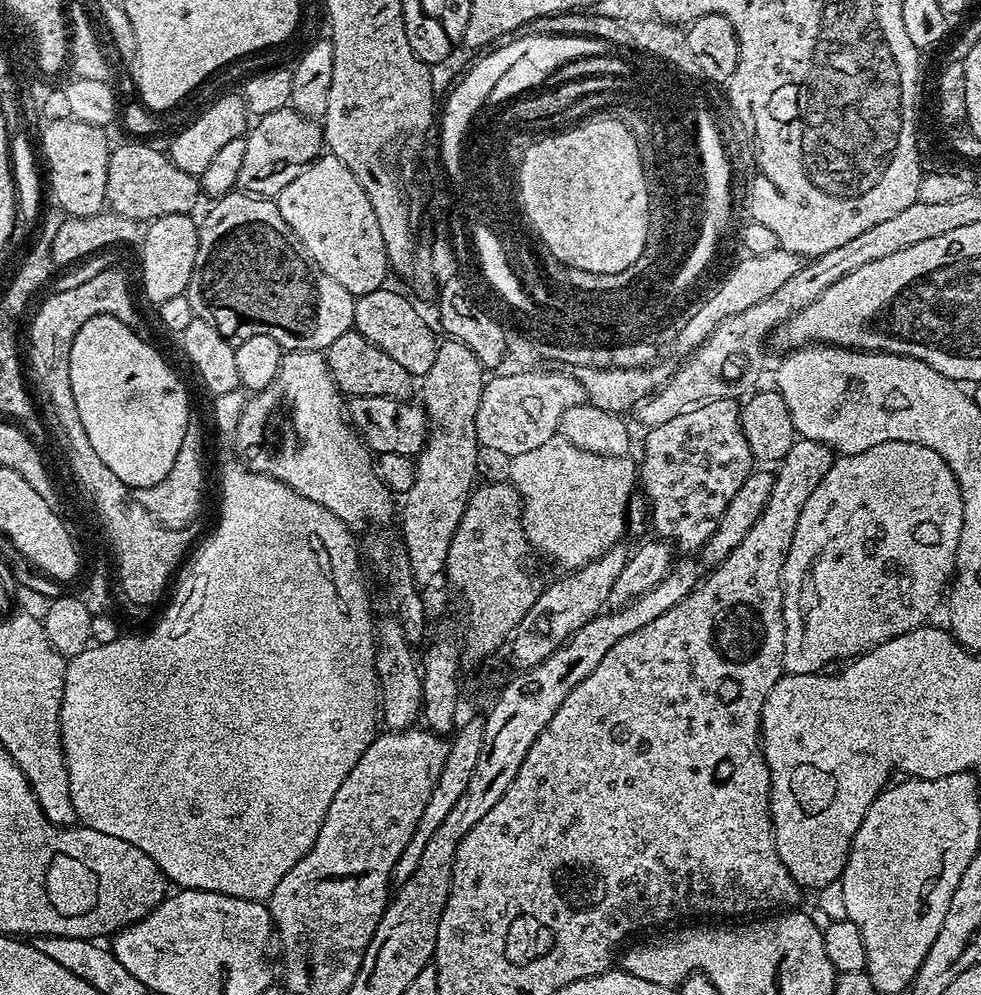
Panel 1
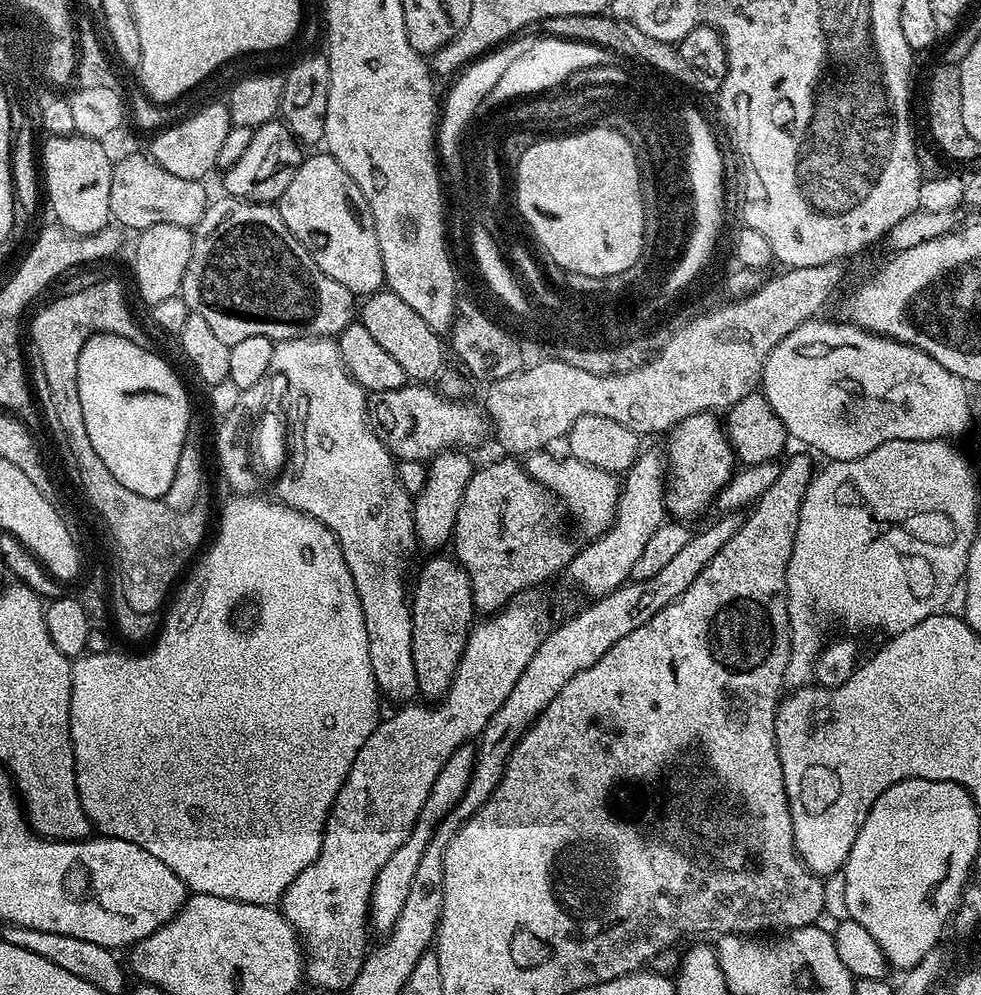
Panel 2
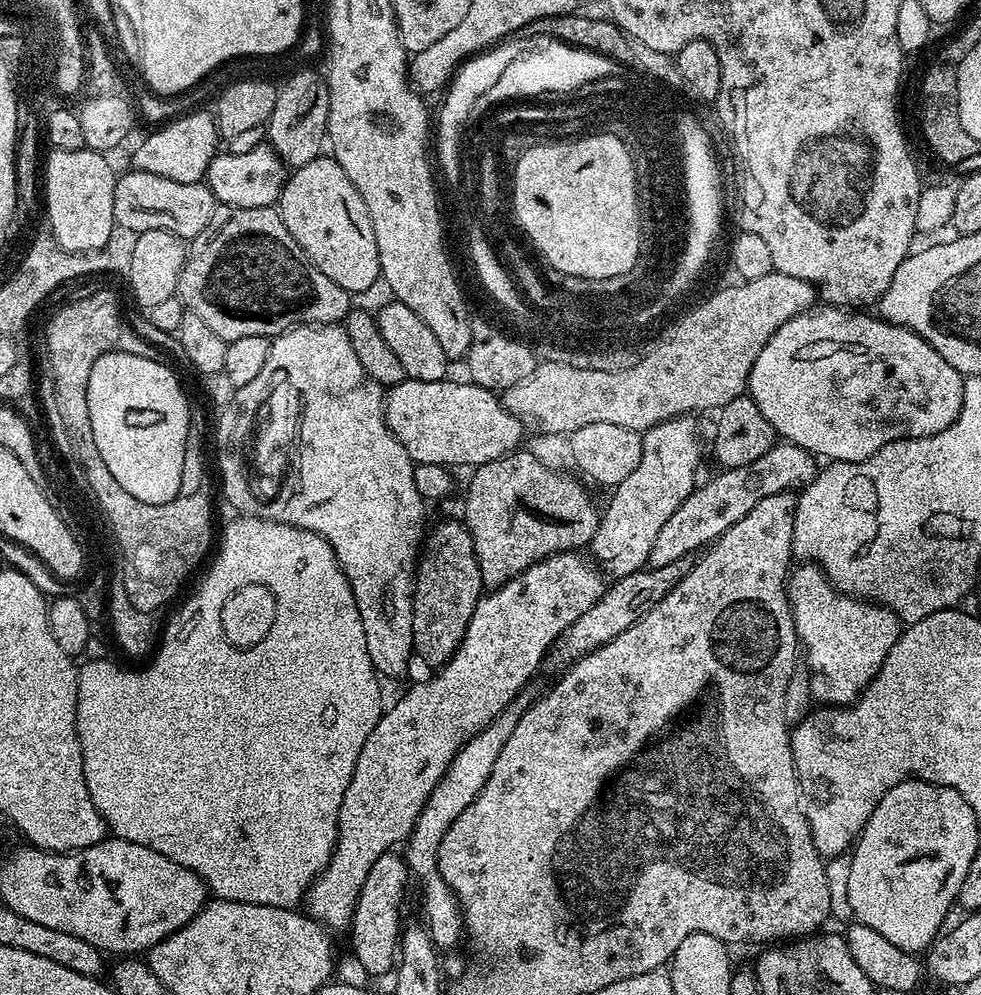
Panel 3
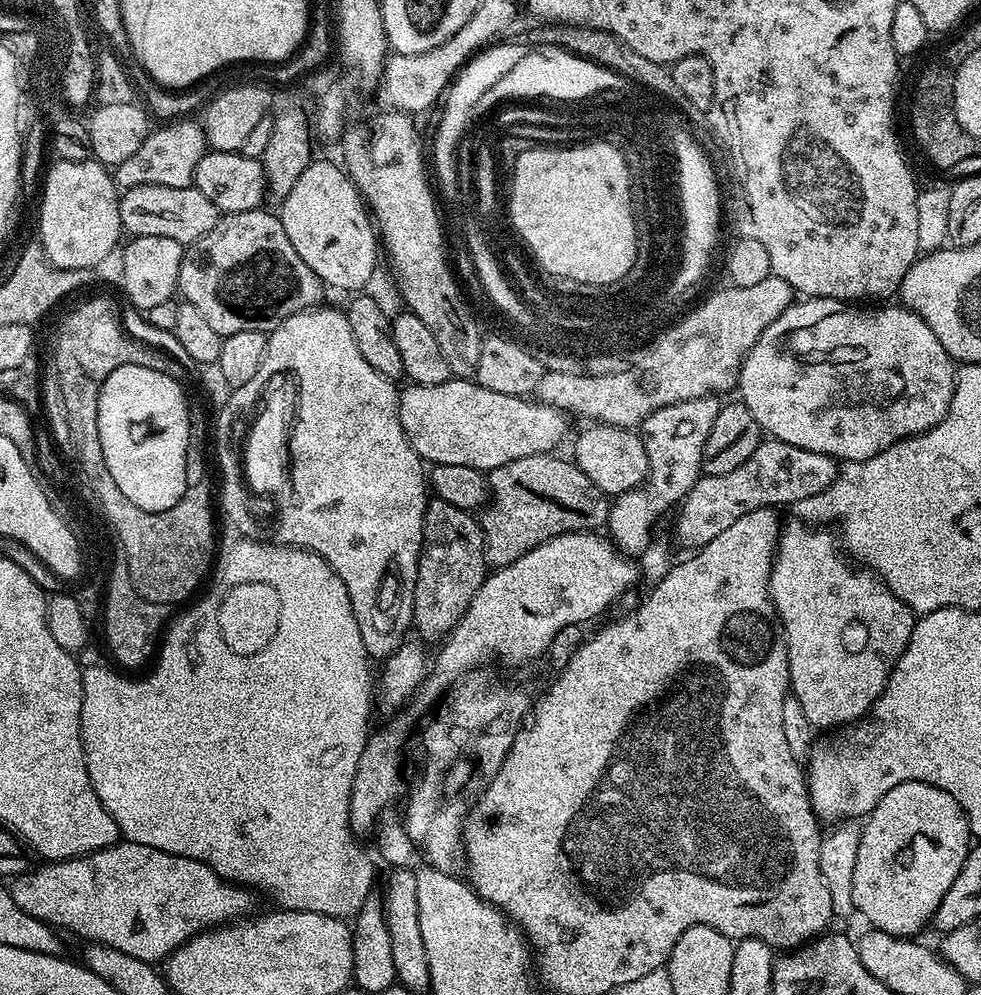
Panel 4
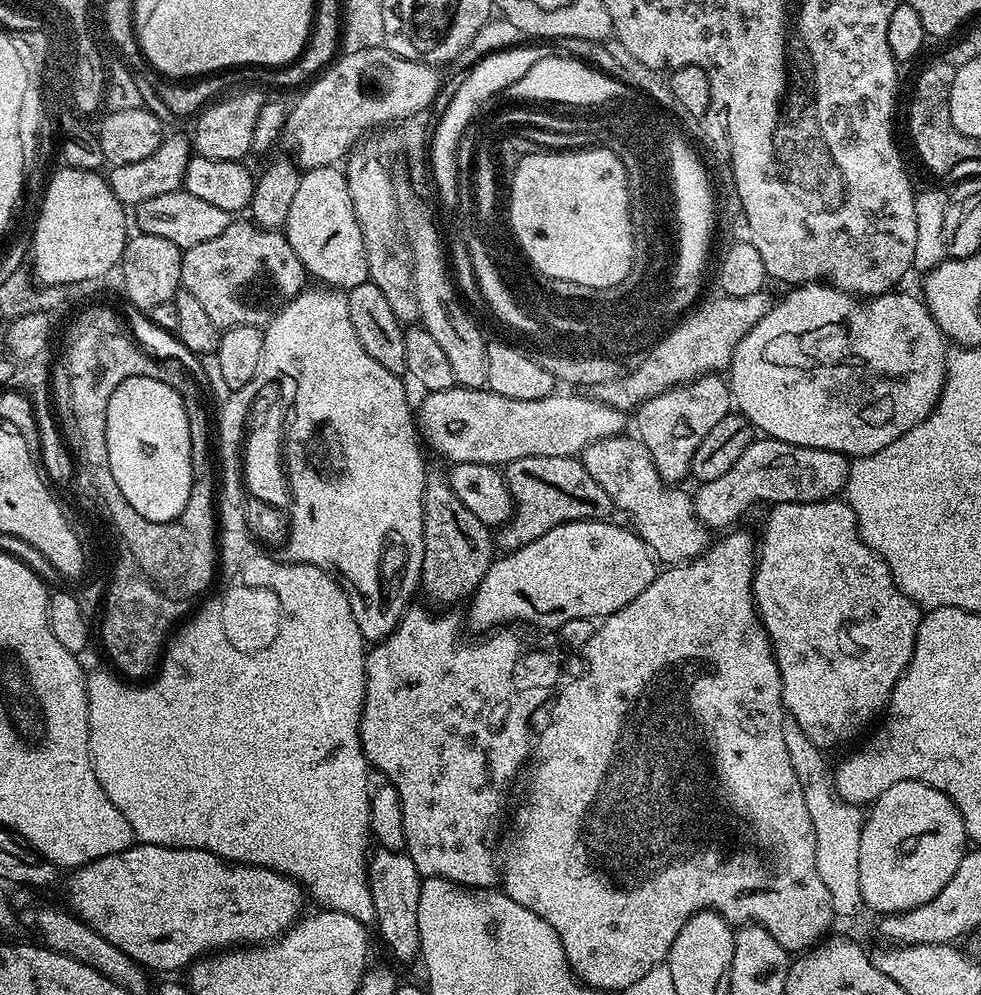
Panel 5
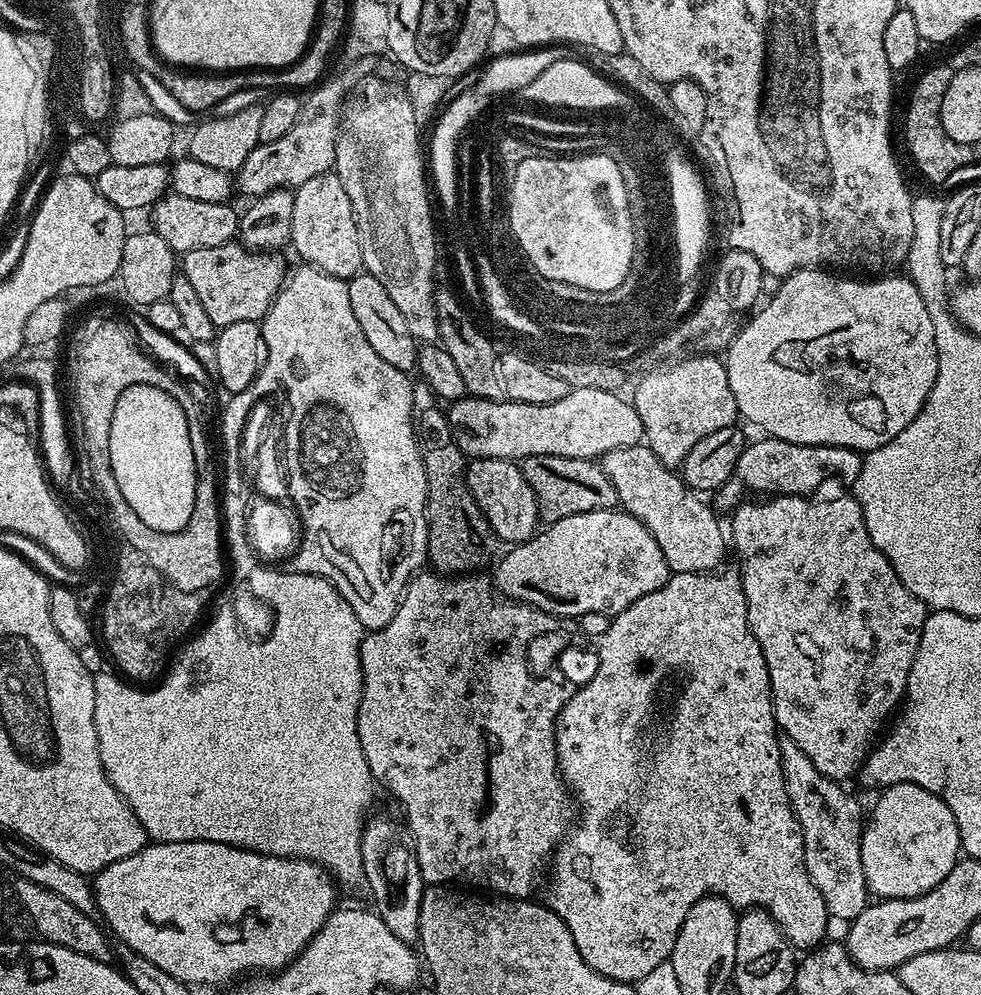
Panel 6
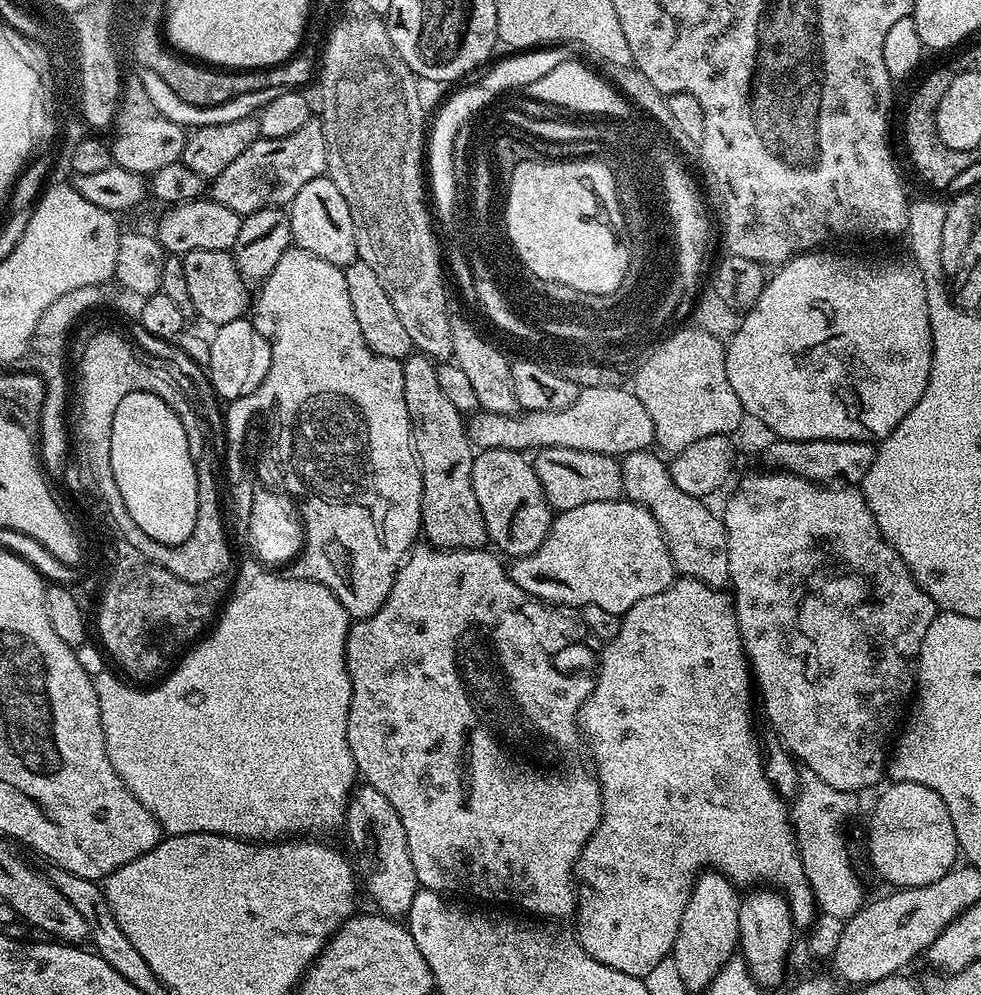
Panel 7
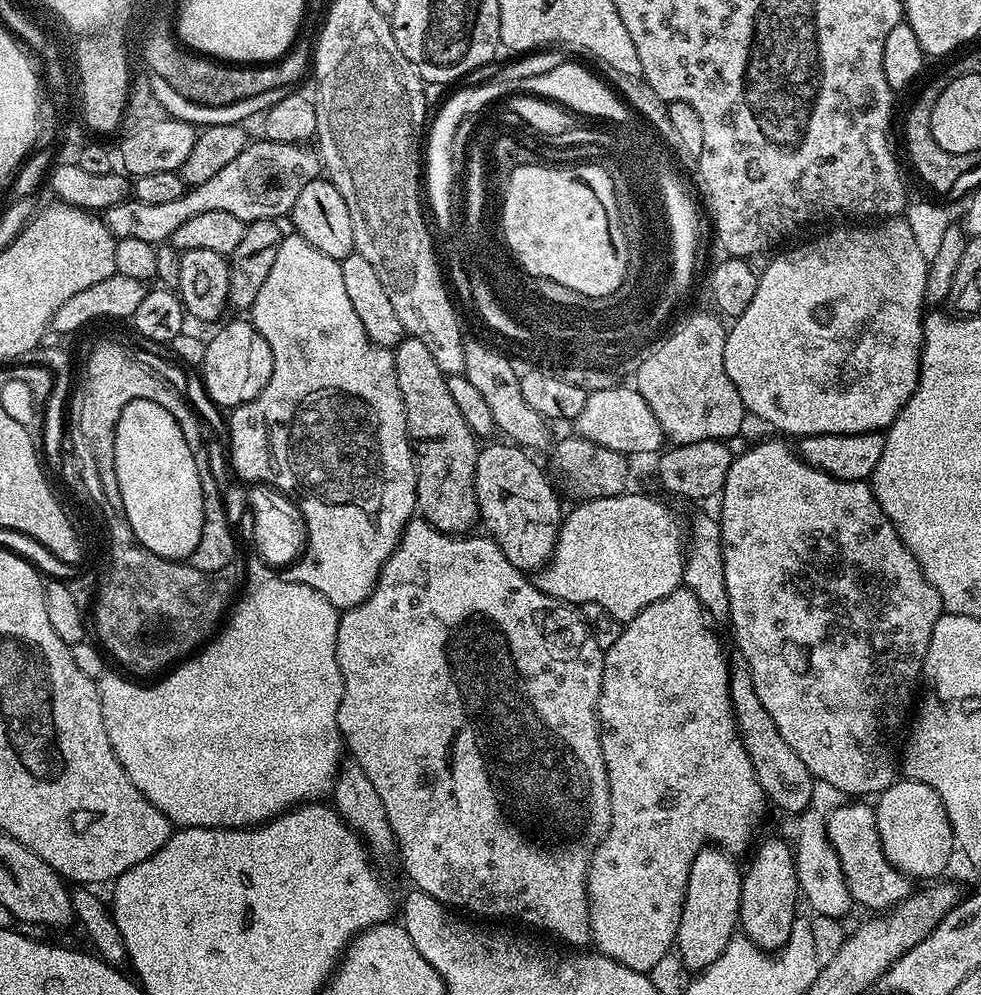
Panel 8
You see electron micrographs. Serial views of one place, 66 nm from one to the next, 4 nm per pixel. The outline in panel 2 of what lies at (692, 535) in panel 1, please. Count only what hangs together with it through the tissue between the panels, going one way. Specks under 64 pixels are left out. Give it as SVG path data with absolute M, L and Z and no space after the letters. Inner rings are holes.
M716 412L690 414L667 433L668 452L666 464L670 469L670 487L664 498L664 507L669 517L680 522L692 522L708 507L717 503L722 489L732 481L738 468L736 451L728 441L728 434L721 417Z

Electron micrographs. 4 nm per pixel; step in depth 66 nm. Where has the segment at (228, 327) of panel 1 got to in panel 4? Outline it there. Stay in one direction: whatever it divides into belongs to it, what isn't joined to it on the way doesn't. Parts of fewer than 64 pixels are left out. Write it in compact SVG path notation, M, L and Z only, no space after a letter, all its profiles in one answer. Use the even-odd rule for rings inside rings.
M263 207L245 212L229 212L217 219L214 230L210 230L193 244L187 245L182 258L182 266L178 274L179 295L190 306L195 306L210 321L210 327L218 330L222 337L238 334L242 330L258 330L270 334L286 318L304 312L325 303L326 286L302 262L298 250L294 250L286 230L282 230L282 222L275 211L264 212Z

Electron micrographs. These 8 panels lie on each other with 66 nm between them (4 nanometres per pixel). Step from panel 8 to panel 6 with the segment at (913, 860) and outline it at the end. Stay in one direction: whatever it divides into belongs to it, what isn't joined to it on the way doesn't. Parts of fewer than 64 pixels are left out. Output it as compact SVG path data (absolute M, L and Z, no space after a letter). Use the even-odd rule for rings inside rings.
M891 784L879 793L860 833L860 858L873 897L905 900L930 891L961 859L960 831L950 806L917 784Z

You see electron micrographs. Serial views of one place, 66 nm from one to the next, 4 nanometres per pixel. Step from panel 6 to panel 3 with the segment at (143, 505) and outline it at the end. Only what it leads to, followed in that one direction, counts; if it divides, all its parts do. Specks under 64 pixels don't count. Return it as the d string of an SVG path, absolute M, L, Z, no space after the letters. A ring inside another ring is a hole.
M109 350L98 358L98 362L90 370L90 391L88 401L92 405L92 416L95 418L94 426L97 433L97 443L100 443L104 452L105 460L110 461L113 473L128 488L128 492L136 492L136 497L146 500L148 503L162 504L170 502L180 495L182 486L182 462L186 454L187 434L190 427L188 420L188 396L184 393L184 388L180 385L180 380L162 362L163 359L142 358L138 354L130 354L123 350Z

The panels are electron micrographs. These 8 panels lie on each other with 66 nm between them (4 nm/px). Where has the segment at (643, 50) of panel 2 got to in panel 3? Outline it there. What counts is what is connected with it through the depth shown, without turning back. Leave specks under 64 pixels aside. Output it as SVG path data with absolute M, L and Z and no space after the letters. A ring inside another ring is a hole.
M579 11L567 12L561 16L547 16L541 20L530 22L521 28L518 36L521 41L527 42L531 36L540 36L544 40L557 40L563 44L568 44L571 48L585 48L594 54L602 54L606 58L616 61L617 65L629 68L632 74L639 74L641 77L650 79L665 79L670 86L681 83L678 74L678 66L675 59L667 52L650 50L650 46L642 46L632 36L628 36L611 18L600 16L580 16Z

